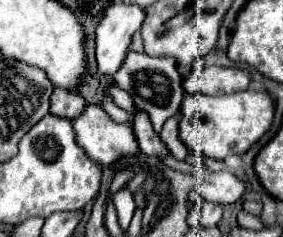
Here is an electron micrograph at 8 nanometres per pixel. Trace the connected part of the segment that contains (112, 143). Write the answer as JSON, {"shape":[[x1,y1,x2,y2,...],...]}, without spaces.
{"shape":[[88,105,72,125,78,145,102,169,114,165,122,157,140,153,130,123,112,121,100,105]]}

